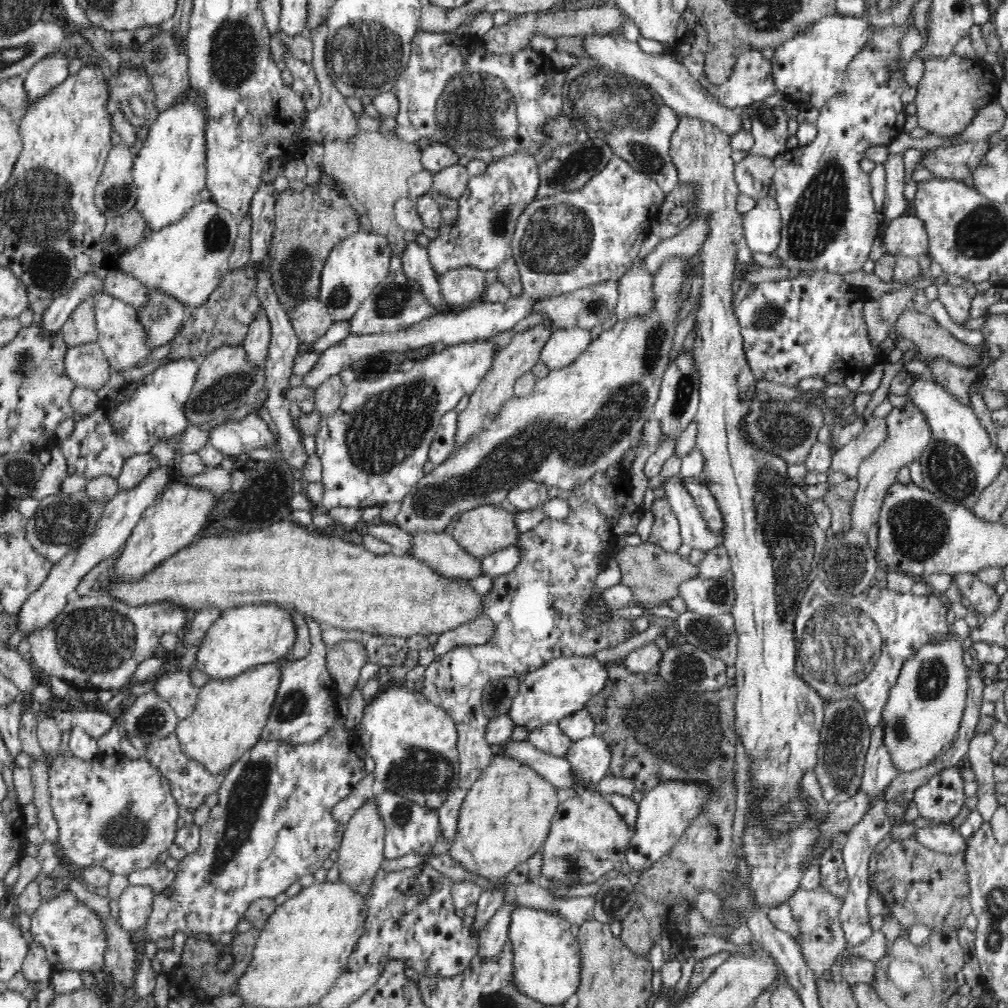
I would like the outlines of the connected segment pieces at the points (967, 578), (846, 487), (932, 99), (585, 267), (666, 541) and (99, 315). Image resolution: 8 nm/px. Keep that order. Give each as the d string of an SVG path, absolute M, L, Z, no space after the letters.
M959 572L953 575L953 585L961 596L966 596L978 613L985 617L1000 611L1002 595L996 592L996 585L991 586L980 579L977 573Z
M849 478L838 484L830 484L828 492L824 495L824 501L831 510L831 535L848 533L854 528L852 523L852 510L855 496L859 490L857 478Z
M956 56L926 60L924 73L915 86L915 104L919 125L940 136L952 136L962 132L978 110L995 99L998 79L983 59L974 56Z
M615 155L586 184L528 204L527 211L516 224L510 252L520 274L523 295L537 301L580 288L617 283L630 261L640 252L644 238L655 230L652 223L658 221L658 210L664 198L662 185Z
M664 497L649 502L648 508L654 514L649 542L658 545L666 552L676 553L683 541L681 540L678 517L673 513L669 502Z
M104 289L98 290L90 299L95 309L99 332L97 342L104 349L108 362L114 366L115 370L124 370L150 354L150 352L147 352L147 348L145 348L143 342L141 342L139 324L136 324L135 308L132 304Z

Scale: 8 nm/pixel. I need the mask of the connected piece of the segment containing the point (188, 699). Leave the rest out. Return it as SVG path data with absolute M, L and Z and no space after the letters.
M188 672L170 674L156 688L170 702L180 722L194 712L198 688L192 685Z

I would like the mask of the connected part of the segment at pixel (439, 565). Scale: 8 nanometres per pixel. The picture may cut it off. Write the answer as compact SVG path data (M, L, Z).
M408 531L407 554L444 577L479 576L479 559L472 558L446 531Z

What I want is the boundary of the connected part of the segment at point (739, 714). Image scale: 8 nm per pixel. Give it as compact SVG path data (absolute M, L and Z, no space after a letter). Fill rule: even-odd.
M683 115L671 143L671 156L678 166L679 181L702 183L700 189L703 192L703 198L698 208L701 209L701 214L708 210L715 212L715 219L712 220L712 236L700 252L700 260L704 265L704 285L700 310L695 323L695 326L698 326L698 336L694 345L696 345L696 357L702 367L702 384L700 384L699 410L696 414L698 424L696 444L708 457L708 466L699 476L714 477L716 487L711 493L722 507L726 523L728 523L723 542L726 549L730 551L730 559L732 559L736 604L734 604L731 616L735 619L735 628L739 637L739 650L735 661L737 693L733 725L737 740L740 740L744 754L746 754L746 762L748 762L746 794L750 800L738 842L734 842L738 846L734 845L732 848L732 855L735 860L738 860L736 862L744 864L748 874L742 876L742 868L736 865L722 873L717 881L716 894L722 902L720 914L724 920L722 924L724 928L739 927L740 922L744 924L756 910L767 912L776 906L788 903L800 886L804 871L812 860L818 862L823 852L832 843L839 839L844 841L850 834L850 829L845 829L840 831L838 836L828 836L828 832L824 831L824 826L832 817L833 805L829 802L829 814L818 816L820 808L816 806L814 798L806 794L804 778L818 769L817 753L821 744L825 704L816 692L806 687L802 681L797 680L793 669L796 662L794 620L802 595L817 577L815 569L820 563L824 542L814 541L816 540L814 536L820 534L818 532L820 528L812 526L815 522L814 515L811 513L812 501L797 484L789 479L785 461L771 454L764 454L756 447L745 443L737 430L740 418L752 404L755 379L748 368L739 326L732 313L734 305L732 304L731 283L734 282L733 273L736 262L736 250L733 248L736 246L731 246L731 242L734 237L738 240L742 238L742 218L734 213L736 196L739 193L734 179L735 163L732 160L732 140L733 134L721 129L716 123L700 117ZM796 804L803 807L803 813L795 824L787 827L776 827L772 824L772 820L778 816L791 815L792 808ZM742 890L746 890L746 900L744 900L744 908L740 910L736 908L738 906L736 900L740 900ZM732 918L737 918L738 921L732 924L730 922Z

